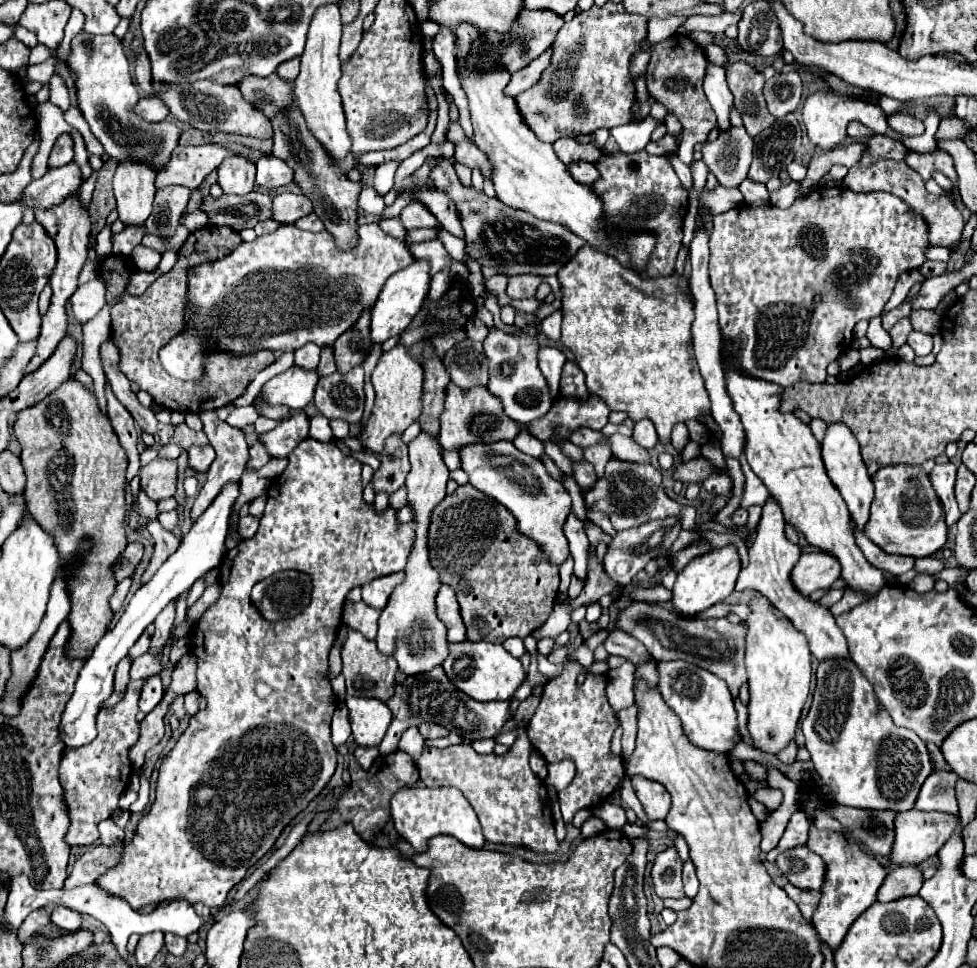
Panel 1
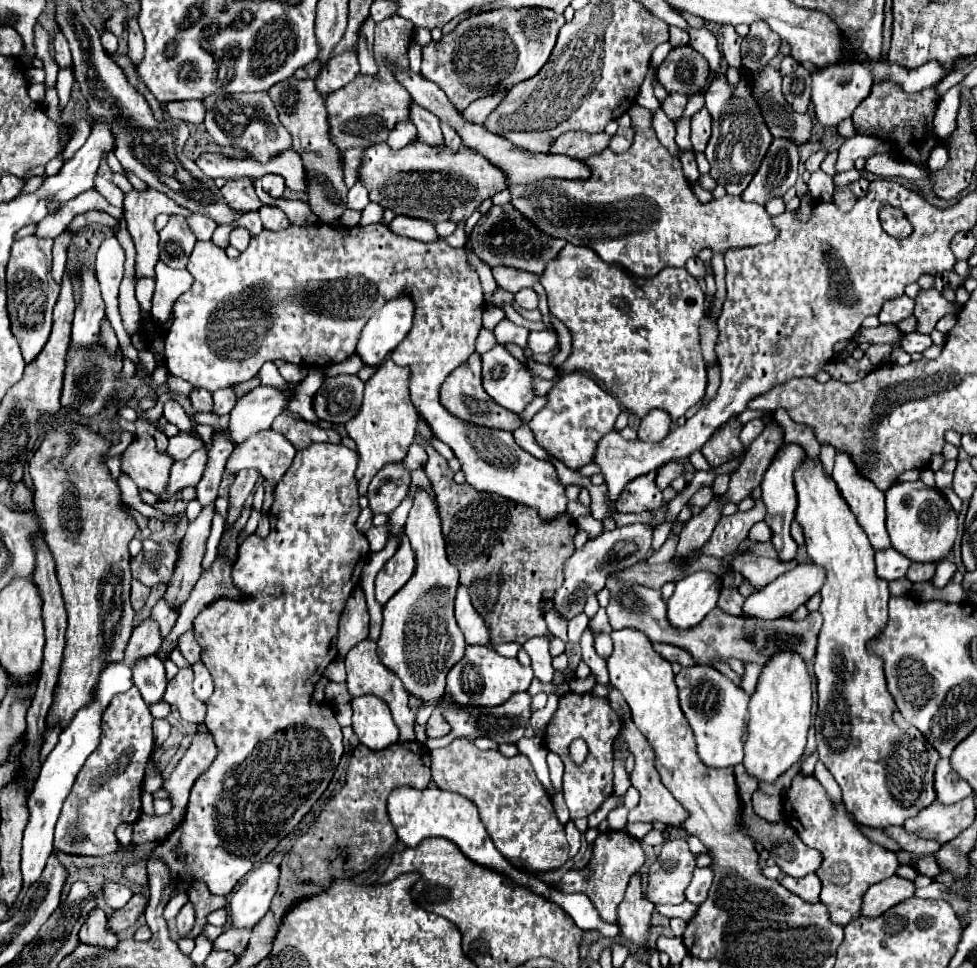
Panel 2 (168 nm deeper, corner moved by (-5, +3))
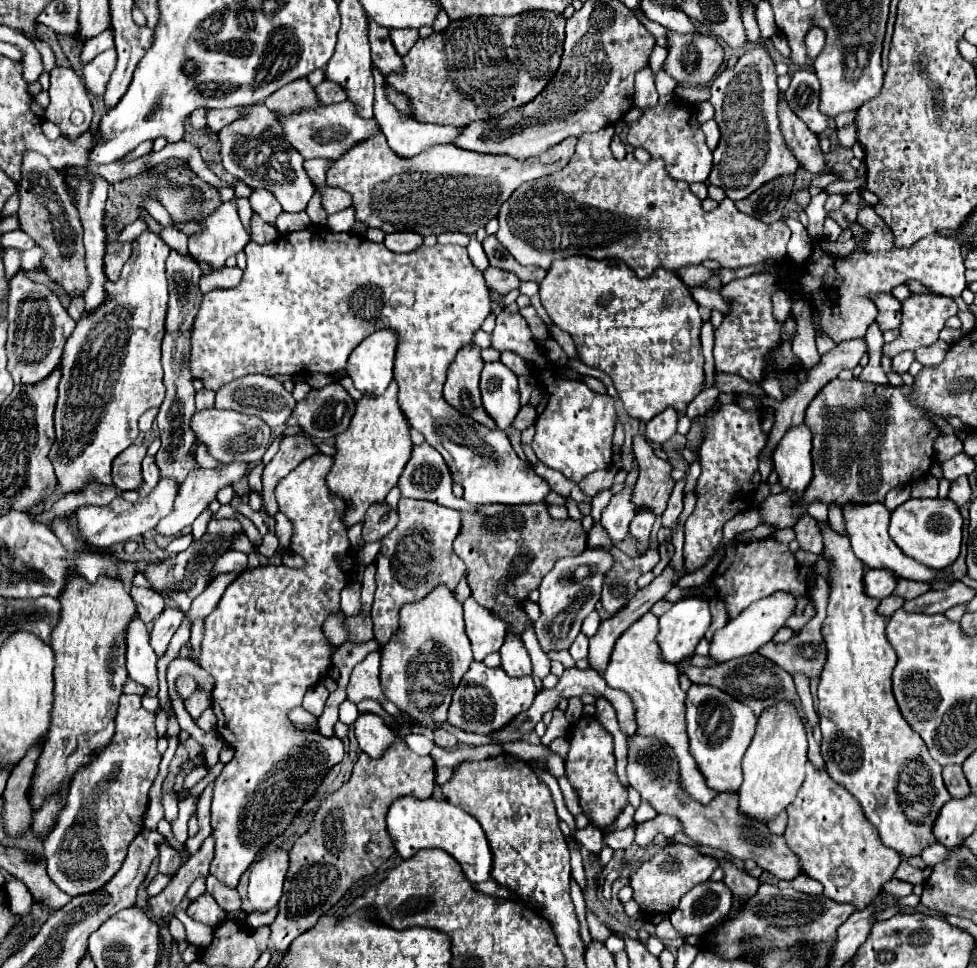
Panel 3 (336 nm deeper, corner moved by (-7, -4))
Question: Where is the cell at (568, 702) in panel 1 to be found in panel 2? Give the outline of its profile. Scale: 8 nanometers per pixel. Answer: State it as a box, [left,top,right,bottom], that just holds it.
[544,691,622,821]

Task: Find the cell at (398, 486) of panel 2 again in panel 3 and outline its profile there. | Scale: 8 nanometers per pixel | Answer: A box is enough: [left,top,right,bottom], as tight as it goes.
[362,504,396,544]

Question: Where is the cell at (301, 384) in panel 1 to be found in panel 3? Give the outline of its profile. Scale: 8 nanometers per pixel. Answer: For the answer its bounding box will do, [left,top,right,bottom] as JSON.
[190,408,270,464]

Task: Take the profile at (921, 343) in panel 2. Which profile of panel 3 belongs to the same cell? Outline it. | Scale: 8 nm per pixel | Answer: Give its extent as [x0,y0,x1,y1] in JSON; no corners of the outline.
[892,352,914,374]

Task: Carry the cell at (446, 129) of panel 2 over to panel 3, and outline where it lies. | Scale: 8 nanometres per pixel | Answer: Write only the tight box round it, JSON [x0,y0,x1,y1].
[386,10,564,126]

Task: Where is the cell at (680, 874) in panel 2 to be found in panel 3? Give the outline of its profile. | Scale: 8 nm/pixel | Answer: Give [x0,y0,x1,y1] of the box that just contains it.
[630,840,718,916]

